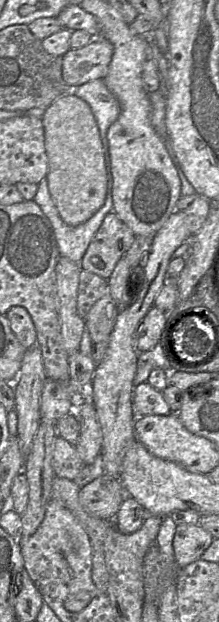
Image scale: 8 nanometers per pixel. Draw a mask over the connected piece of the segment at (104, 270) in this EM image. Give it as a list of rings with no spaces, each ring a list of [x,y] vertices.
[[[111,210],[89,243],[80,263],[81,269],[108,280],[117,262],[133,244],[135,236]]]

